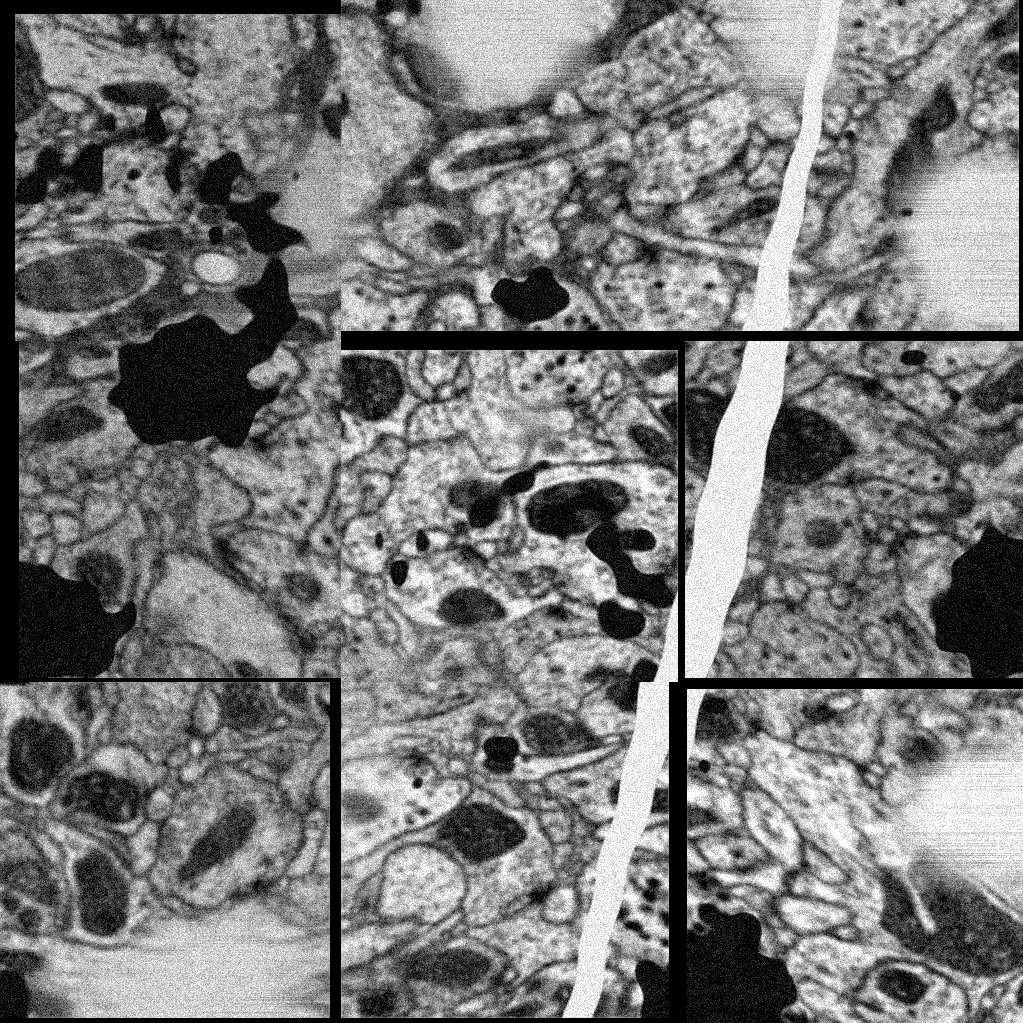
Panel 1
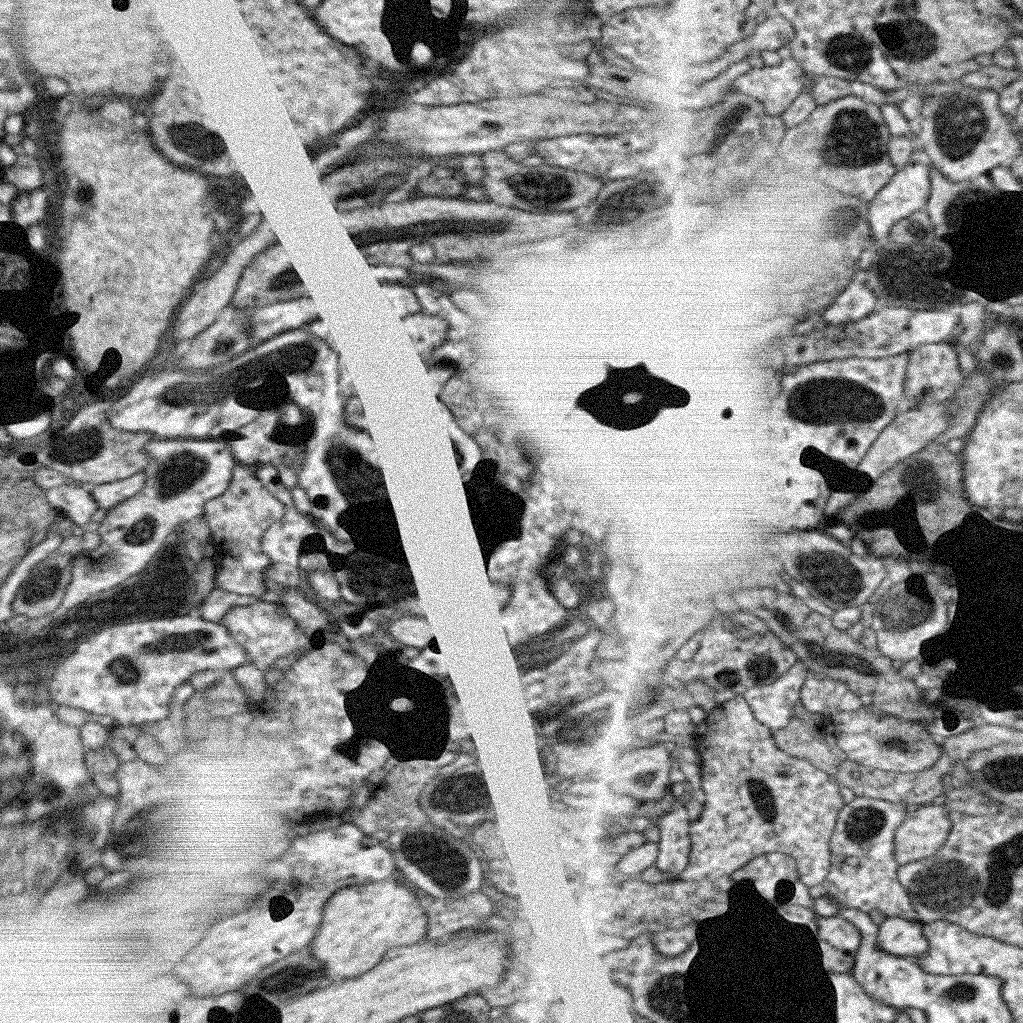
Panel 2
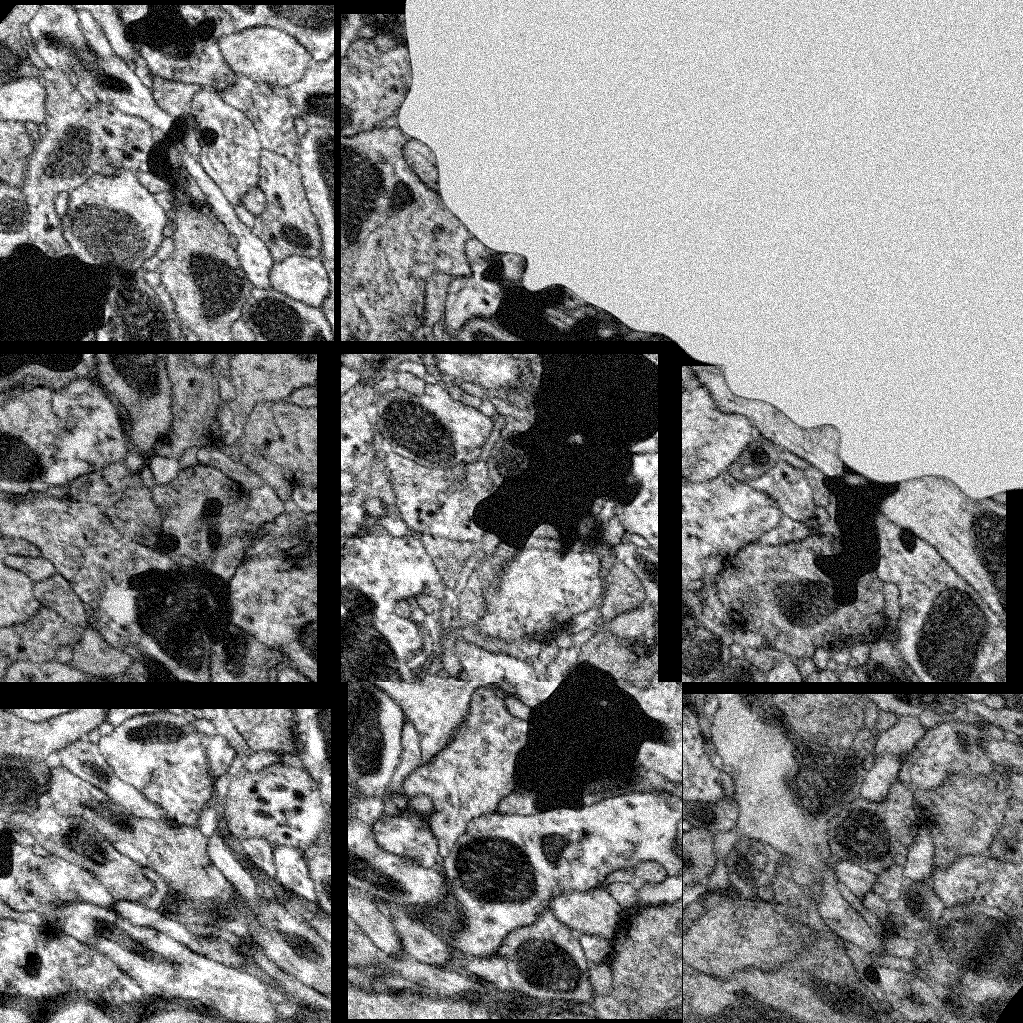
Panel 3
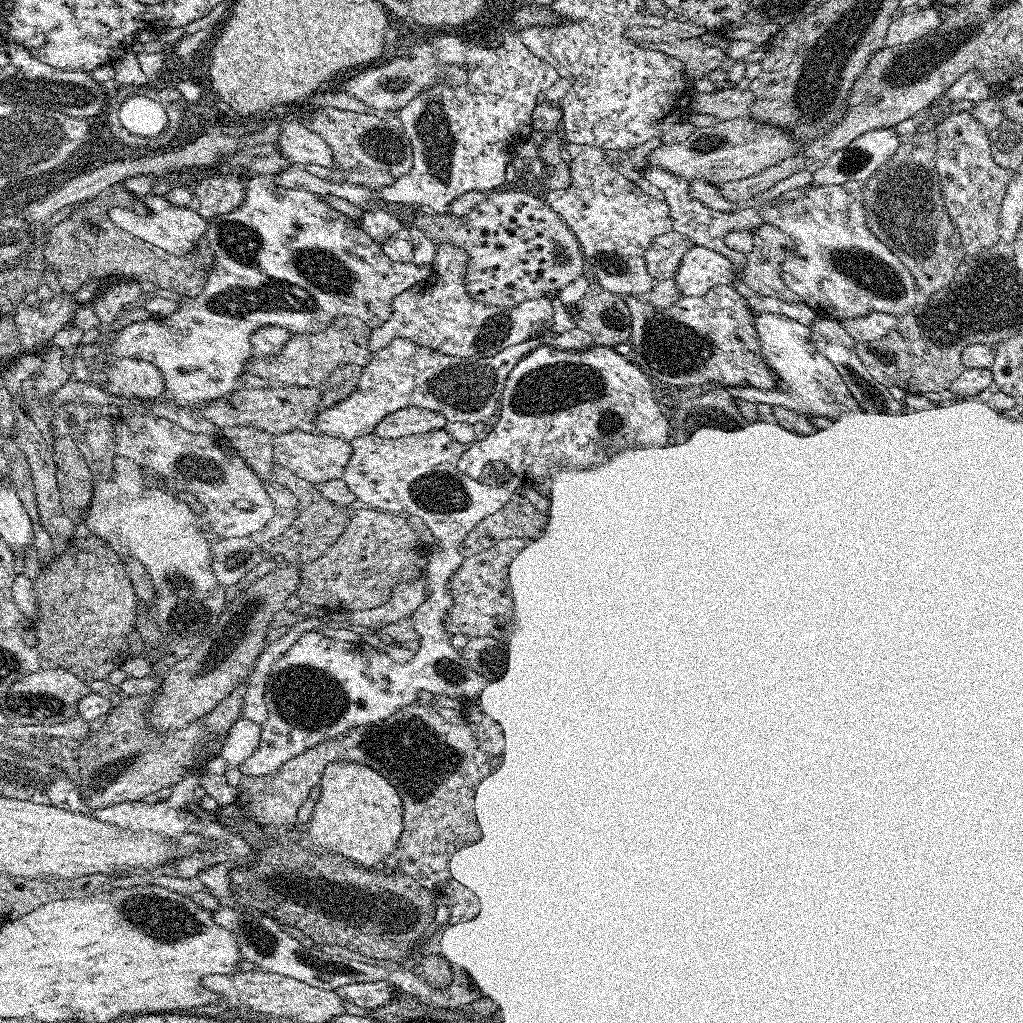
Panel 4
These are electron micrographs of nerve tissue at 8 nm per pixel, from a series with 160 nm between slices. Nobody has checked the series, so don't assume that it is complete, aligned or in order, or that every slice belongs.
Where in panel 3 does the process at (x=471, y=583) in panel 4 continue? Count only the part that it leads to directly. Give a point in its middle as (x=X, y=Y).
(x=455, y=502)

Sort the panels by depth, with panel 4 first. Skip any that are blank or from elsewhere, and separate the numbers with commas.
4, 1, 3, 2

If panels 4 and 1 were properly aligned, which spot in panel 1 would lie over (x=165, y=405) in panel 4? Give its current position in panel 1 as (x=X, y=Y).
(x=255, y=530)

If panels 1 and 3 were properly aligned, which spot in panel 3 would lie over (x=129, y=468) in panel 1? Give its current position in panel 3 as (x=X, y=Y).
(x=775, y=900)

